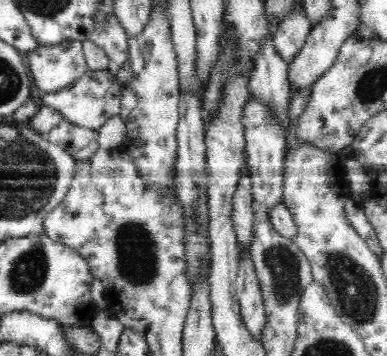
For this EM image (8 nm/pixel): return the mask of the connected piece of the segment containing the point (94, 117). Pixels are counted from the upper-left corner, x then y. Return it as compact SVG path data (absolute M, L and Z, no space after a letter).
M109 68L88 70L78 81L42 97L42 105L51 107L67 121L97 130L107 119L119 115L121 109L122 85Z

